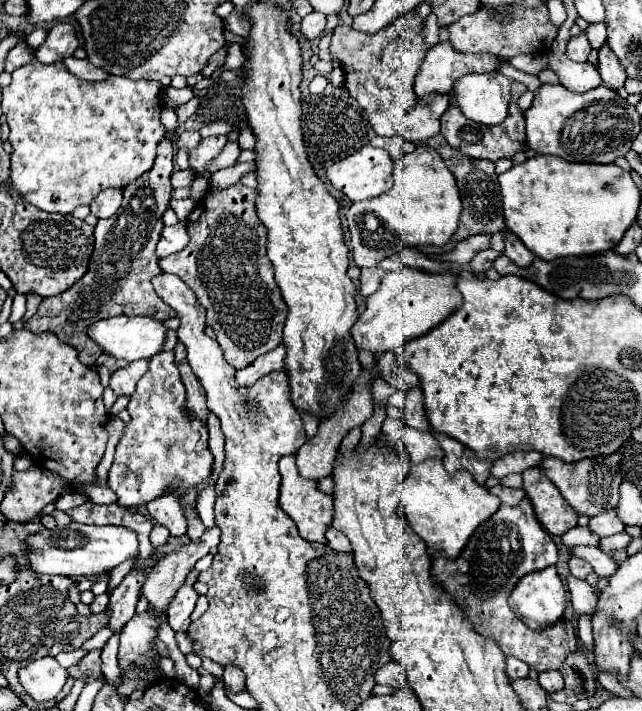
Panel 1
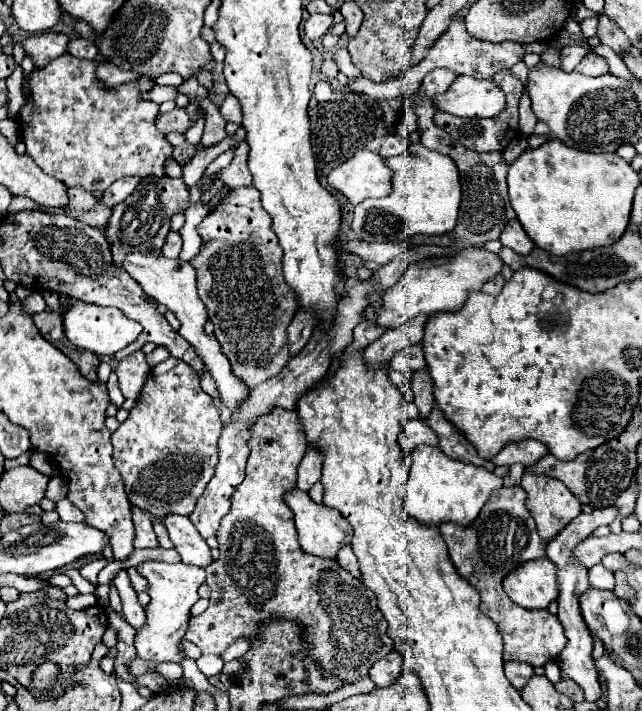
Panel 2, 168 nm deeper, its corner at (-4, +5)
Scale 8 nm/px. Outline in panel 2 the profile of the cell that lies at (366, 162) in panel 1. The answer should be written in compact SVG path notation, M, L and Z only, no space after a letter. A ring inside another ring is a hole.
M358 151L352 159L348 159L346 163L334 167L330 173L328 173L328 185L334 187L336 191L340 191L352 205L358 205L362 203L364 199L370 199L370 197L384 197L388 195L390 191L390 185L392 185L392 169L386 167L384 159L380 159L380 155L372 153L372 151Z

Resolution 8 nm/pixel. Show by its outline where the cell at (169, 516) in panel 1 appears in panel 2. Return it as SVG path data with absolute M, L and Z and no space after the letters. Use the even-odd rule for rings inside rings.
M166 515L164 523L168 527L176 551L182 557L182 563L196 567L208 567L212 563L210 547L206 545L206 541L202 539L202 535L196 531L196 527L188 517Z

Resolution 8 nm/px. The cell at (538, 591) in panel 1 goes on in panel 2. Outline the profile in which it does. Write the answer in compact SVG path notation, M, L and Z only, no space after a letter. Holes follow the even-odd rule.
M546 557L526 561L510 571L502 585L516 605L524 609L546 609L558 599L558 567Z

